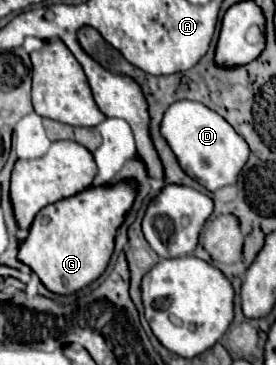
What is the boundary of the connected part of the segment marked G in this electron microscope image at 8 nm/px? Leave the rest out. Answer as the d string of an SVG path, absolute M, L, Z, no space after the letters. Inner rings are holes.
M122 181L112 187L88 187L74 197L44 207L36 215L28 237L20 243L18 261L28 265L42 285L56 295L72 295L84 289L104 273L114 251L116 229L132 207L134 195L136 183Z

